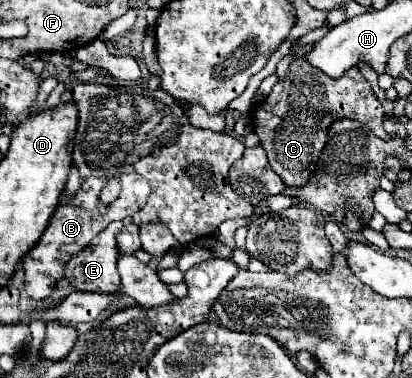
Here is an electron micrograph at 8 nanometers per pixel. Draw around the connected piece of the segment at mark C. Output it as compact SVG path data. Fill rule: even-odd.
M307 53L295 57L285 79L273 85L263 103L251 115L253 131L259 135L259 145L267 151L271 169L287 185L303 185L311 177L313 165L319 159L327 141L327 129L337 119L357 119L365 123L379 139L389 141L391 135L383 129L383 107L375 97L371 85L357 67L345 71L343 77L333 79L307 61Z

